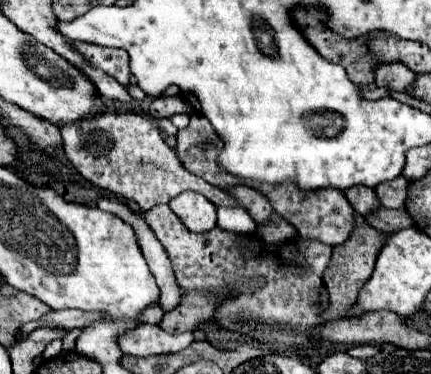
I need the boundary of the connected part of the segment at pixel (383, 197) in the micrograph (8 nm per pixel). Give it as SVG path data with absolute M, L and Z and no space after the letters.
M399 175L393 181L381 183L375 189L375 193L379 195L379 201L381 201L383 207L387 207L387 209L401 209L401 207L405 207L407 187L409 187L409 181L403 175Z

